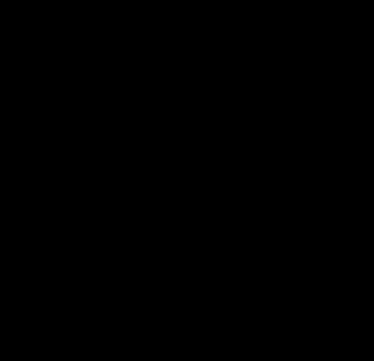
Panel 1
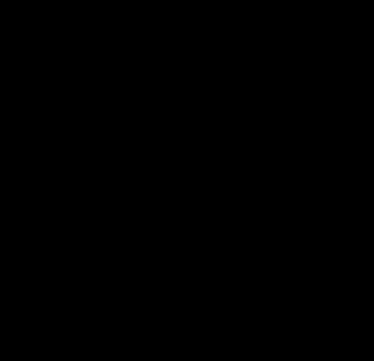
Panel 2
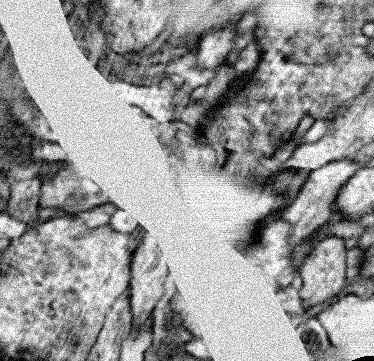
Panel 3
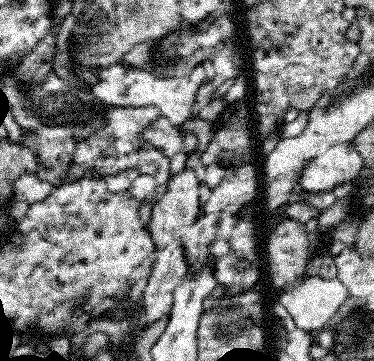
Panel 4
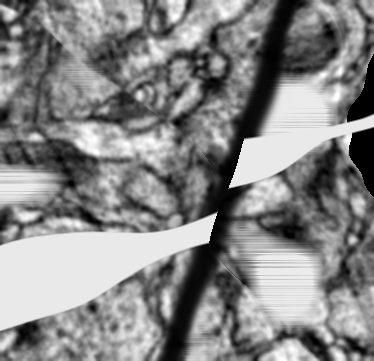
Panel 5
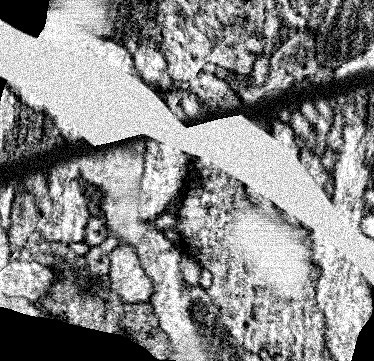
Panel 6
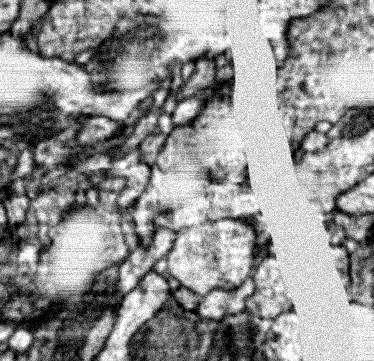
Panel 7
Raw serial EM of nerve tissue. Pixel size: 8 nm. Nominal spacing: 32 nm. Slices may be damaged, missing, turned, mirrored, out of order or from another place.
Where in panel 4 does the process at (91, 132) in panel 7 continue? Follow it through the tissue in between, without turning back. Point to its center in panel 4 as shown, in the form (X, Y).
(162, 135)

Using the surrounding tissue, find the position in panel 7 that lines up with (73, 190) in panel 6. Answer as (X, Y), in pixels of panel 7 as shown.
(259, 278)

